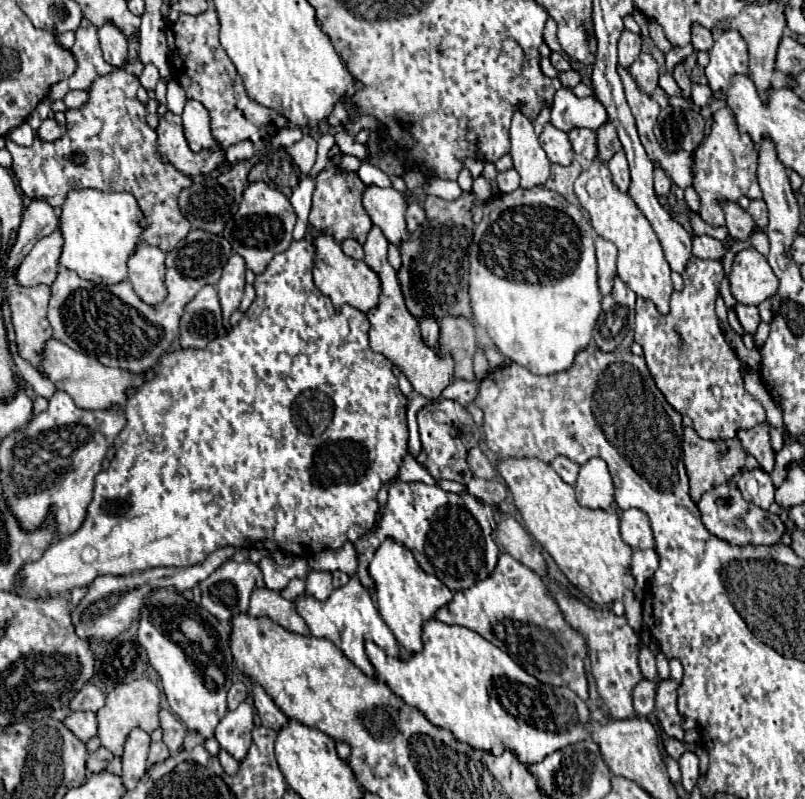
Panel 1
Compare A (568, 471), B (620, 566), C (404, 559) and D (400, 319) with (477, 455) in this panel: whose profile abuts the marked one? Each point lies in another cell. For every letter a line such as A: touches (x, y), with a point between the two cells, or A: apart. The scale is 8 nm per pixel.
A: apart
B: touches (496, 470)
C: apart
D: apart

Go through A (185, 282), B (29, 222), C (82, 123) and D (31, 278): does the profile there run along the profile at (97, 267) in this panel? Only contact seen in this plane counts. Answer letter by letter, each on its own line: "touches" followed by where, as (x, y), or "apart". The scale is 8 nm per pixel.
A: touches (88, 279)
B: touches (59, 218)
C: touches (112, 191)
D: touches (62, 245)

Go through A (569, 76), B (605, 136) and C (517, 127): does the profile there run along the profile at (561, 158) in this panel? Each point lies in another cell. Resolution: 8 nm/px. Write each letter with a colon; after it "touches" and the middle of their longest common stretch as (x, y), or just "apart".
A: apart
B: apart
C: touches (543, 150)

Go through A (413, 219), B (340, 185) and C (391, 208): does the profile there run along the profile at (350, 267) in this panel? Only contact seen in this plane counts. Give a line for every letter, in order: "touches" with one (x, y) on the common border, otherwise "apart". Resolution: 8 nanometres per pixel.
A: apart
B: touches (331, 237)
C: apart

